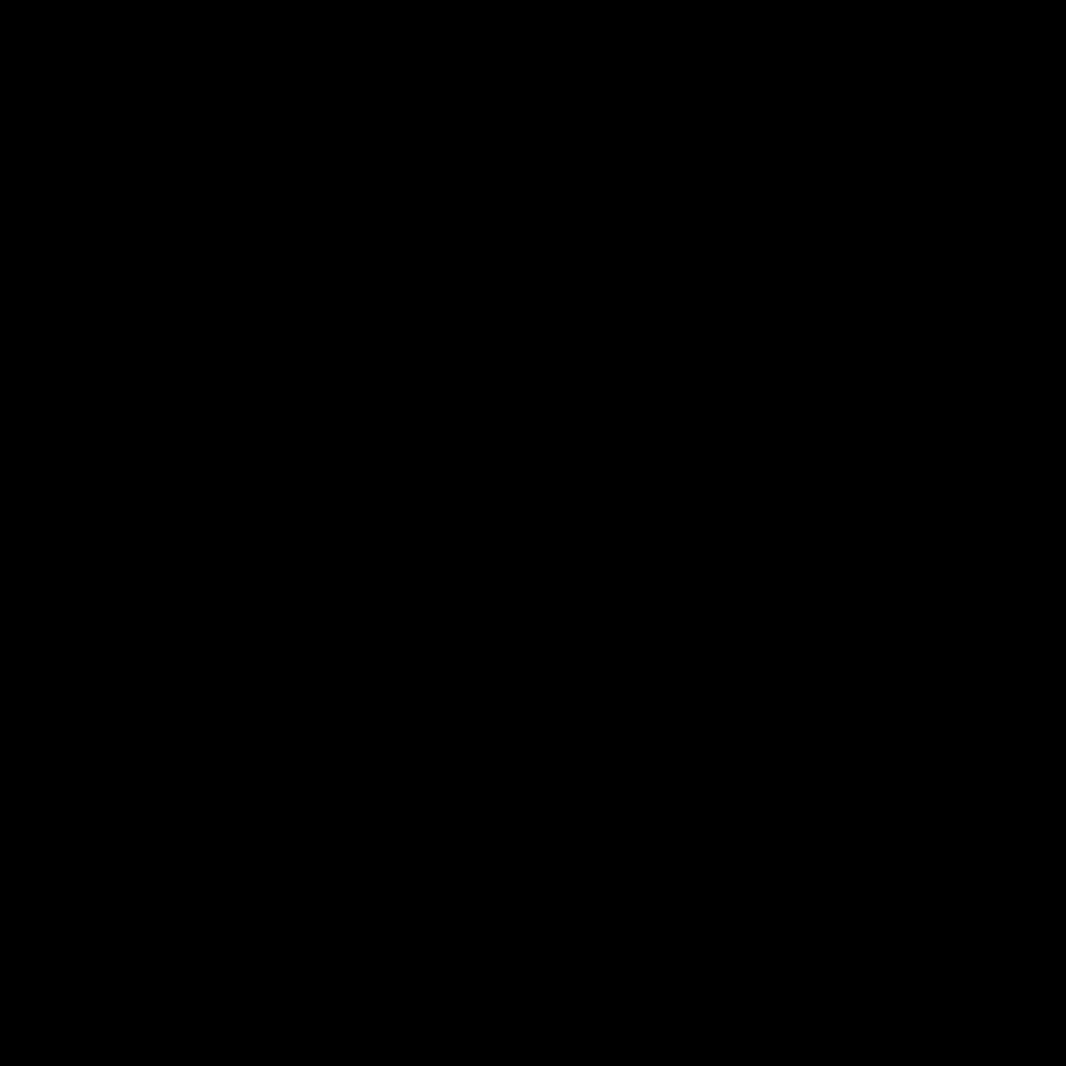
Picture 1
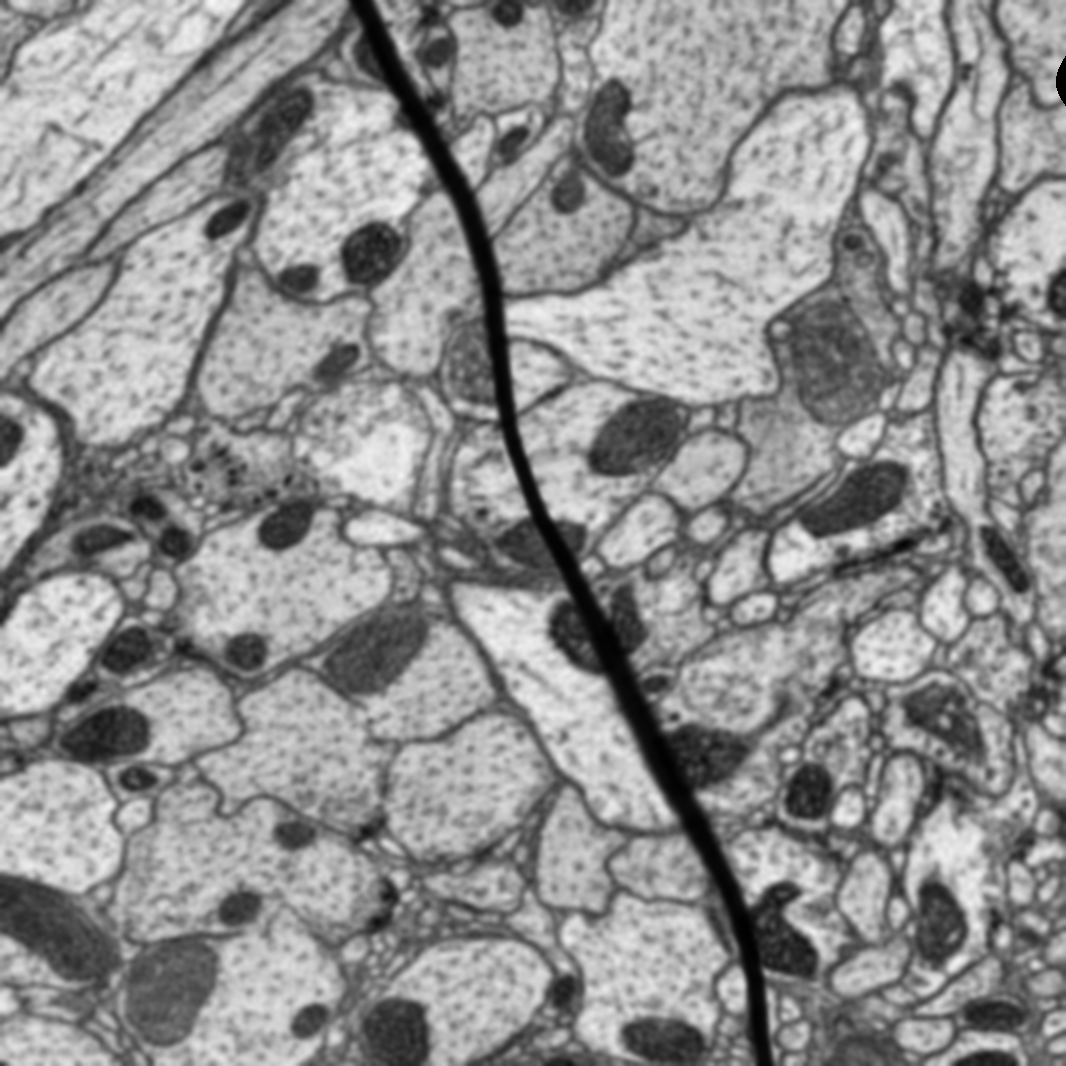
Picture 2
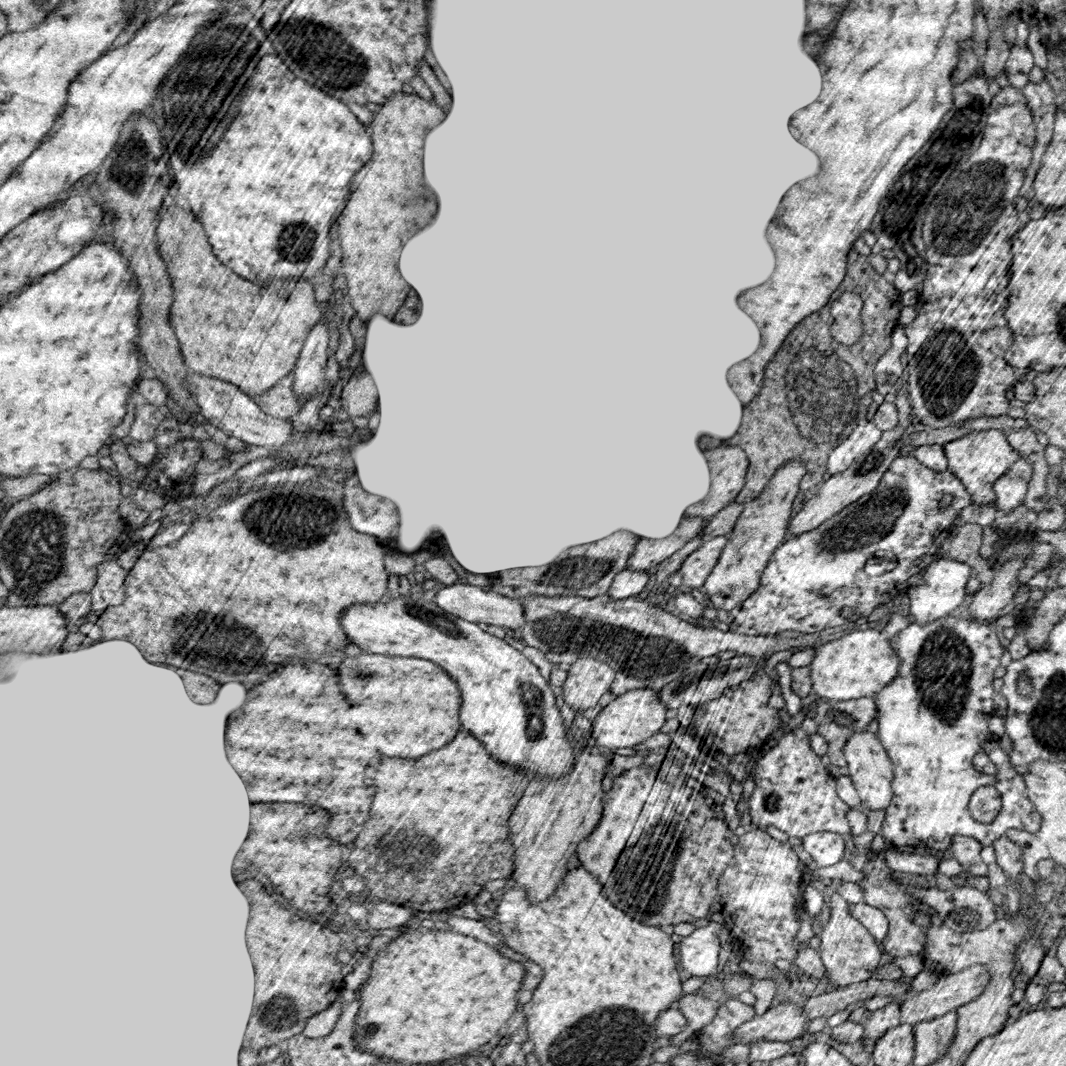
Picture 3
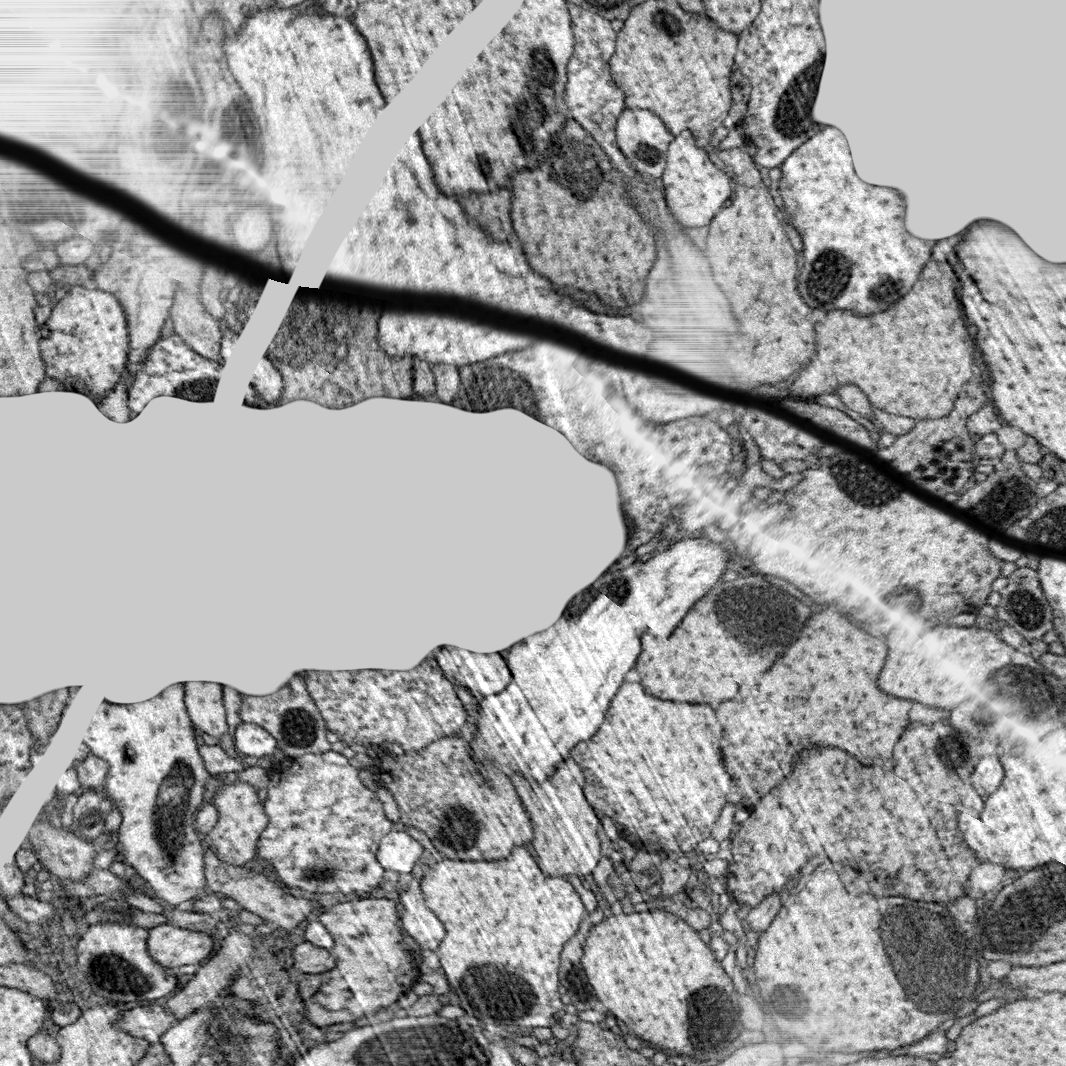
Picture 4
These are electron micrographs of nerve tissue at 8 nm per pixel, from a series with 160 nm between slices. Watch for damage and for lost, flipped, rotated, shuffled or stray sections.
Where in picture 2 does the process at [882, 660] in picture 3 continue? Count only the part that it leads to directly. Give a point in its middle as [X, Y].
[892, 646]

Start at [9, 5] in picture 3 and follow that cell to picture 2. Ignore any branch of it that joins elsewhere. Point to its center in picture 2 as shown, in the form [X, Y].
[39, 0]

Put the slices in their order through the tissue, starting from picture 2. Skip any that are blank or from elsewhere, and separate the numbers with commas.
2, 4, 3

